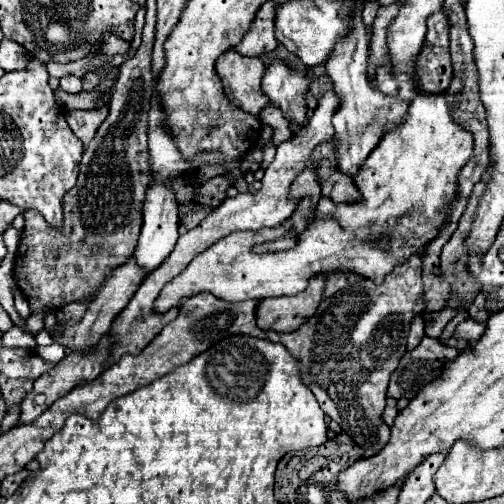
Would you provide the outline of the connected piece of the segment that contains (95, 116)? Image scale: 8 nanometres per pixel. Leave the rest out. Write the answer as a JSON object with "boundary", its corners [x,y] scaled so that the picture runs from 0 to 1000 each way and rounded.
{"boundary":[[[202,210],[198,218],[139,218],[131,222],[131,242],[139,246],[143,262],[163,278],[167,290],[179,284],[179,278],[190,266],[194,246],[206,242],[214,226],[214,210]]]}

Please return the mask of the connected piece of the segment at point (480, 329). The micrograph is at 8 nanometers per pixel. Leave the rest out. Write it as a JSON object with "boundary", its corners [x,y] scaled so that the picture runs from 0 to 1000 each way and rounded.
{"boundary":[[[925,635],[917,643],[905,647],[905,659],[901,659],[901,671],[921,671],[921,675],[948,675],[956,663],[960,663],[964,647],[952,643],[952,639],[940,639],[940,635]]]}

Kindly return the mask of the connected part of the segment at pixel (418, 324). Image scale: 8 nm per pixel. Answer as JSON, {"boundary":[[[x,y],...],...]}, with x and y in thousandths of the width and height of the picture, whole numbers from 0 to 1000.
{"boundary":[[[829,623],[821,635],[817,635],[817,647],[813,647],[813,663],[810,663],[810,683],[806,690],[825,690],[825,683],[833,683],[833,675],[841,671],[841,635],[837,627]]]}

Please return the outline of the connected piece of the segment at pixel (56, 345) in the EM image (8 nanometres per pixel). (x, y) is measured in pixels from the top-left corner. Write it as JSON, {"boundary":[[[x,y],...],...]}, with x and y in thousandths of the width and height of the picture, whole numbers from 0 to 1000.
{"boundary":[[[107,671],[107,679],[99,687],[75,687],[71,702],[79,702],[79,710],[87,710],[95,718],[119,718],[131,702],[131,690]]]}

